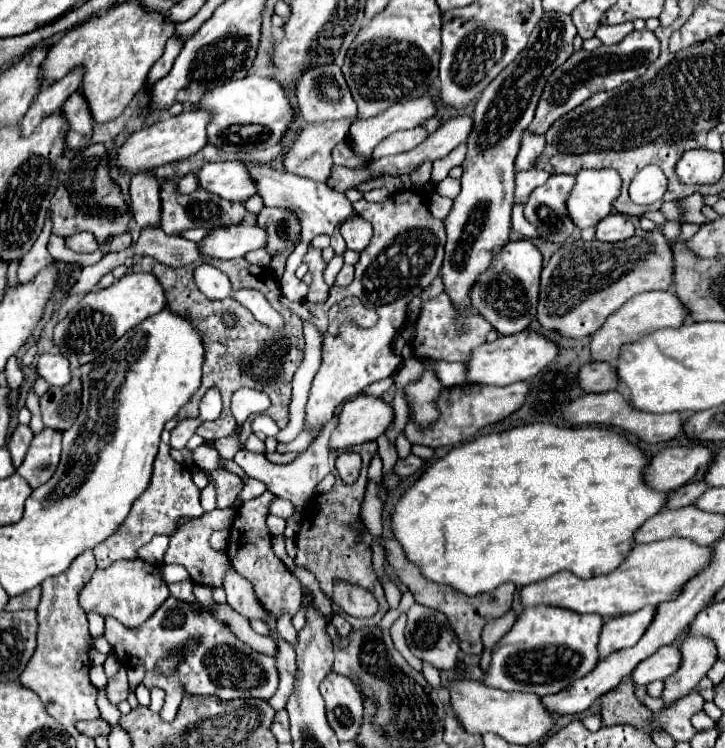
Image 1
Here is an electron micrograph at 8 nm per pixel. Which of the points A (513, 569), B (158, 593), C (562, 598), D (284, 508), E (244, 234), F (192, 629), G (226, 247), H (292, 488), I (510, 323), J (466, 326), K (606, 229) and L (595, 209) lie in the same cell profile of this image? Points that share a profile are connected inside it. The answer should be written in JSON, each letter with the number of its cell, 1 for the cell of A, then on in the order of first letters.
{"A":1,"B":2,"C":3,"D":4,"E":5,"F":6,"G":5,"H":7,"I":8,"J":9,"K":10,"L":11}

